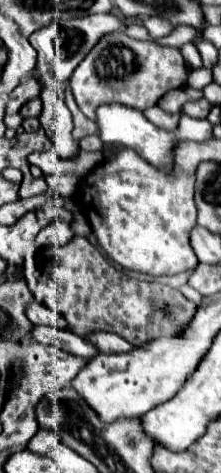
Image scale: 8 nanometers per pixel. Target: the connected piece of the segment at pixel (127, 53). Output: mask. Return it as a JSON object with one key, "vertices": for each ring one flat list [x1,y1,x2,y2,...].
{"vertices":[[123,31,103,35,89,55,73,71,69,85,81,111,95,119,95,107,107,101,117,101,135,109,153,107,167,91,187,85,187,67,183,55,175,47,161,47,149,41,137,41]]}

